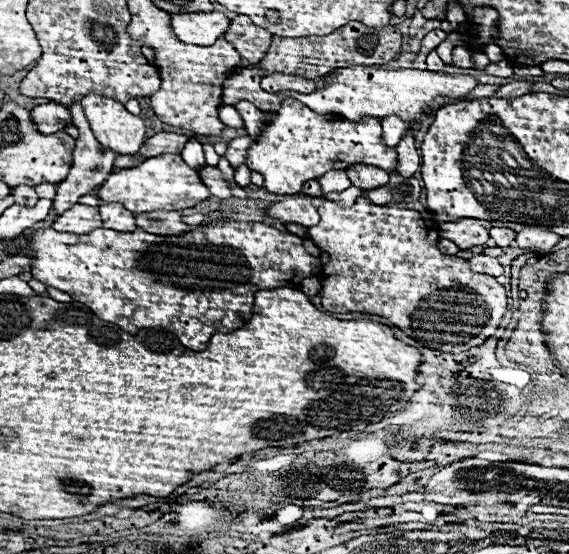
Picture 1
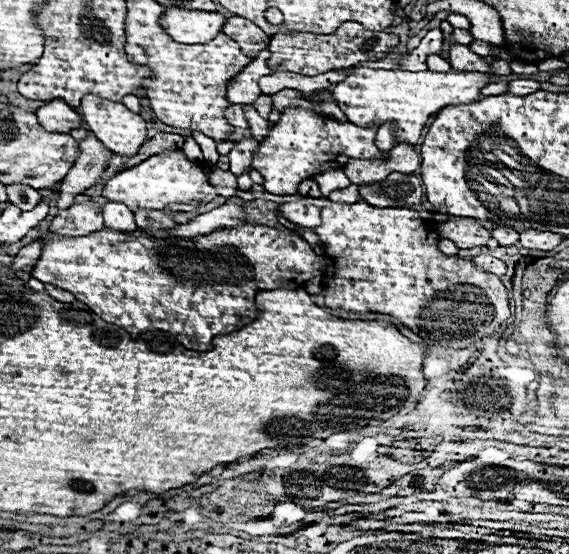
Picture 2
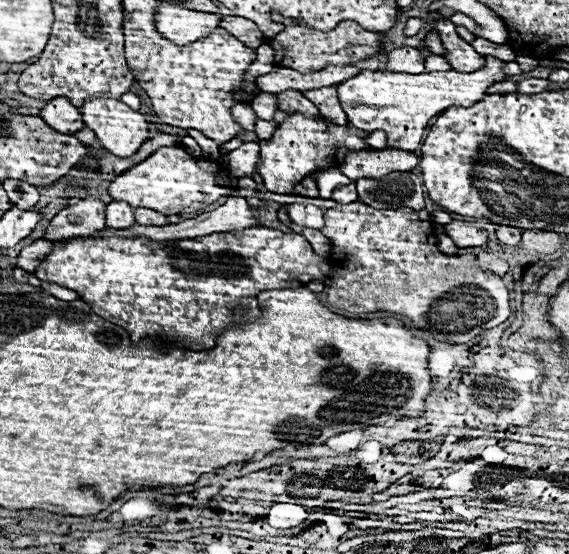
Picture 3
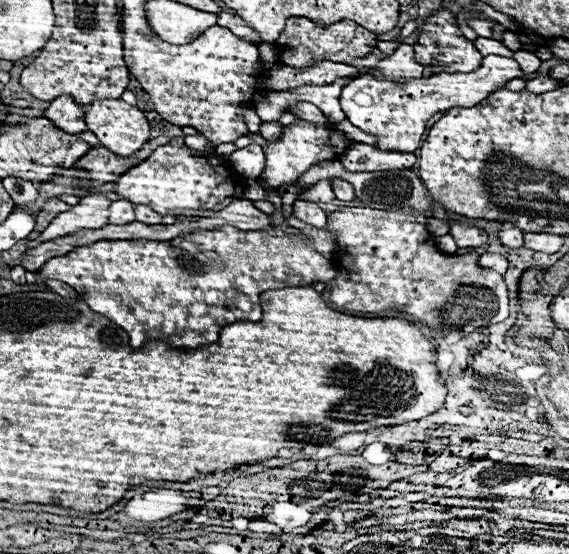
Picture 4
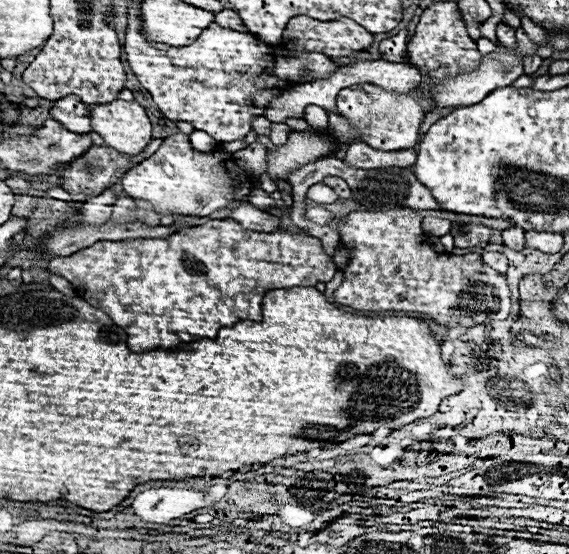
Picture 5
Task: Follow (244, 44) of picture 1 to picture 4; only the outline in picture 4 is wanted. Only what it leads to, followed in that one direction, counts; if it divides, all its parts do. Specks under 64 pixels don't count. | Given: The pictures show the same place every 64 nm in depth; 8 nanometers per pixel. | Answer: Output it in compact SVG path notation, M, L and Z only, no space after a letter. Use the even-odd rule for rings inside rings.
M220 12L220 14L218 14L218 26L224 26L224 28L232 30L232 32L238 34L240 38L248 38L248 42L256 42L256 44L262 42L260 36L258 36L252 28L248 28L246 22L244 22L240 16L236 16L236 14Z

